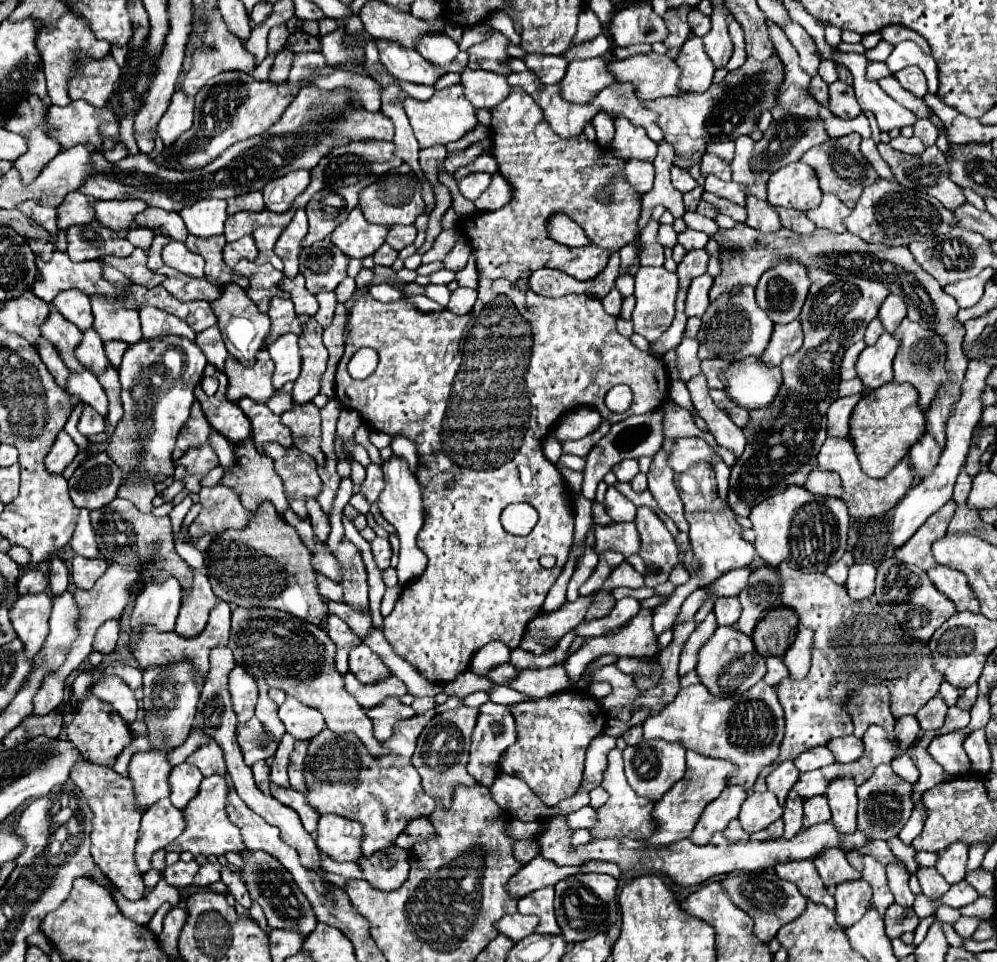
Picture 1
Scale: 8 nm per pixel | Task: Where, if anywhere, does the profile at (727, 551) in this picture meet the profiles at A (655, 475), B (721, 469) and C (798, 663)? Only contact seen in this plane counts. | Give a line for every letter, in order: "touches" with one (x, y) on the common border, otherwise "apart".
A: touches (682, 503)
B: touches (716, 485)
C: apart

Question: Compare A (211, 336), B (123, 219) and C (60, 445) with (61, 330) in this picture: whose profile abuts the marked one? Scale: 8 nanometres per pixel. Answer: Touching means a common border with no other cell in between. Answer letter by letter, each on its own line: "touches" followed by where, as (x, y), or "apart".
A: apart
B: apart
C: apart

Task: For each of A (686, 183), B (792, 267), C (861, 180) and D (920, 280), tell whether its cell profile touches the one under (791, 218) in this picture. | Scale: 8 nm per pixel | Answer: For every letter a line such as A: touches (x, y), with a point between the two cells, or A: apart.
A: apart
B: apart
C: apart
D: touches (798, 232)

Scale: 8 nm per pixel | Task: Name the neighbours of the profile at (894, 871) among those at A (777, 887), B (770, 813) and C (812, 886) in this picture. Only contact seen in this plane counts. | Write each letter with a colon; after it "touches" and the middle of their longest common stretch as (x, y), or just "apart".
A: apart
B: apart
C: apart

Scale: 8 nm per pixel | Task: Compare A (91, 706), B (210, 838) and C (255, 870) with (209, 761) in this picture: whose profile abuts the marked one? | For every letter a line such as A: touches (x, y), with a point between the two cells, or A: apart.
A: apart
B: touches (214, 774)
C: apart

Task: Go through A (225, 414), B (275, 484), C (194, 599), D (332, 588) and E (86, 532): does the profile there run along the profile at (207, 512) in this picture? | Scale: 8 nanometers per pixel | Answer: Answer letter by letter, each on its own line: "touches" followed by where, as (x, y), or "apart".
A: apart
B: touches (238, 496)
C: apart
D: apart
E: apart

